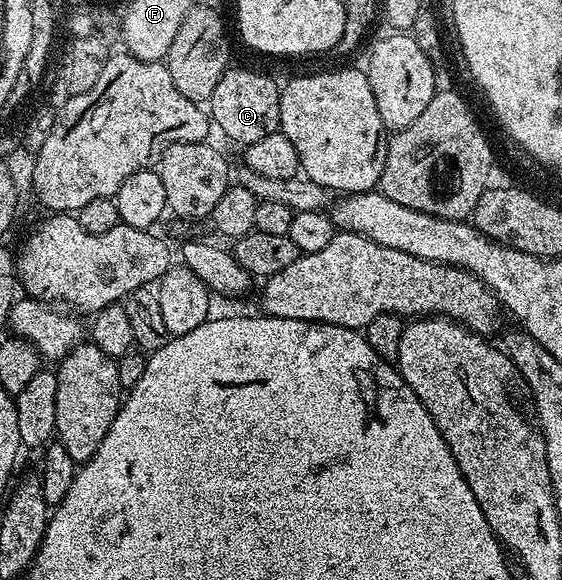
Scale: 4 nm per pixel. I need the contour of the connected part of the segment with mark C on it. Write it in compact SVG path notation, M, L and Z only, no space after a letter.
M229 66L227 71L222 73L222 81L214 88L210 100L210 119L216 127L228 139L233 139L239 145L247 145L254 141L262 141L262 137L270 137L275 131L280 130L280 89L281 84L275 83L268 75L260 71L251 71L248 67Z

